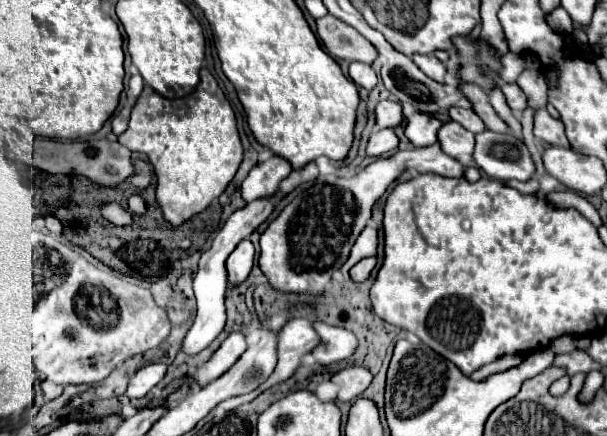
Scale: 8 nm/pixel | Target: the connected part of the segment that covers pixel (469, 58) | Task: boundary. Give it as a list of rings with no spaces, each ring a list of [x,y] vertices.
[[[463,35],[463,37],[455,37],[453,41],[455,53],[461,57],[461,69],[457,73],[461,83],[473,83],[477,87],[481,87],[485,91],[485,95],[489,97],[489,91],[495,87],[503,85],[501,79],[501,55],[483,39],[471,39],[471,35]]]

